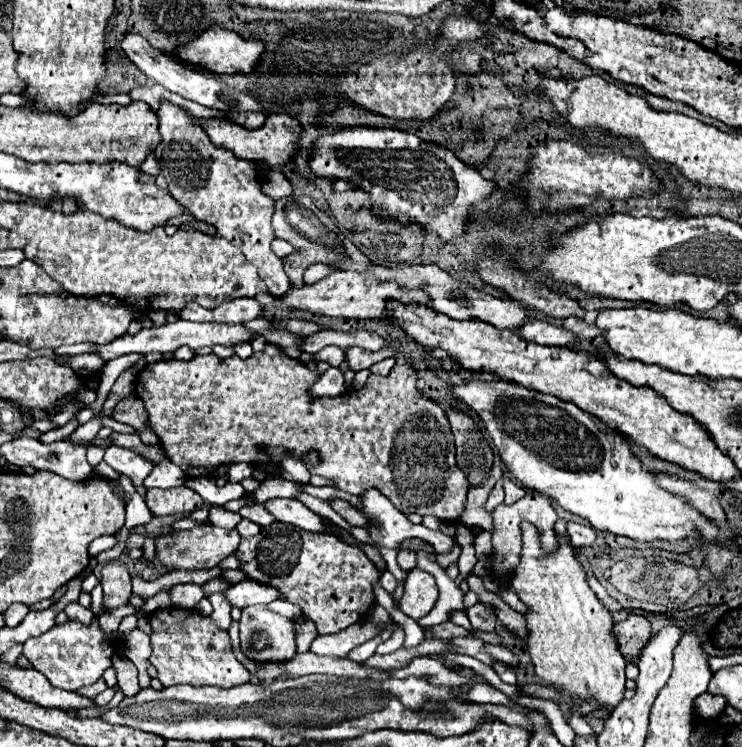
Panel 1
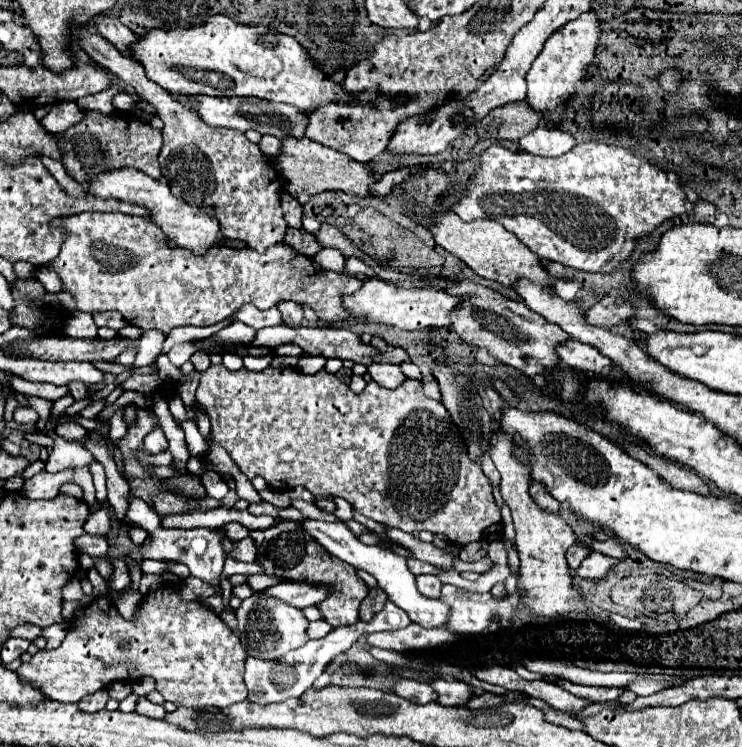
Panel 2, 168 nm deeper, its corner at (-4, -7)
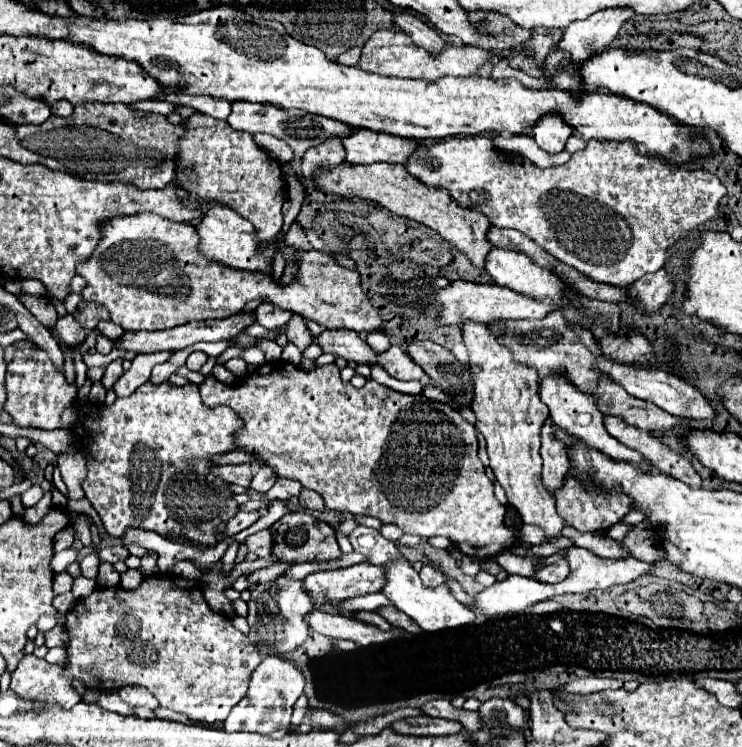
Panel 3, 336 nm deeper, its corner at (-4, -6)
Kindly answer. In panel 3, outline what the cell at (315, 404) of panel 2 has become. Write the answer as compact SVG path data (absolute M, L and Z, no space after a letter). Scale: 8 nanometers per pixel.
M276 360L276 362L266 362L262 366L258 366L252 374L248 374L244 380L240 380L240 384L224 384L218 378L214 378L212 374L206 376L206 380L200 384L200 396L204 404L210 406L224 406L228 404L242 420L242 428L236 432L234 436L234 444L252 454L256 460L260 460L262 464L270 466L280 478L292 478L298 480L304 488L318 492L324 498L326 508L330 510L338 510L338 512L350 512L350 514L364 514L364 516L374 516L382 522L390 522L396 524L398 528L402 528L406 534L416 534L422 538L430 538L430 536L444 536L448 538L462 554L472 556L472 558L492 558L498 552L502 552L504 548L510 548L514 542L514 534L504 526L504 514L506 508L496 500L494 496L494 484L488 480L486 470L482 466L482 462L478 460L478 440L476 440L476 428L472 424L468 424L462 414L452 408L450 404L442 404L442 402L434 402L428 400L422 394L400 394L394 392L382 384L376 384L374 380L368 380L362 388L354 388L350 382L342 382L340 380L340 370L334 364L326 364L320 366L312 372L306 372L290 362L284 360Z

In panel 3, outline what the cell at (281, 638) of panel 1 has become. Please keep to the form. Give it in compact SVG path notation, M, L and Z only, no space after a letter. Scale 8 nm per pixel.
M280 576L272 582L258 584L252 588L252 598L248 602L248 638L258 648L260 654L272 656L272 654L284 654L296 650L308 636L310 626L304 620L304 616L312 610L312 600L308 600L308 594L304 594L302 580L292 580L286 576Z

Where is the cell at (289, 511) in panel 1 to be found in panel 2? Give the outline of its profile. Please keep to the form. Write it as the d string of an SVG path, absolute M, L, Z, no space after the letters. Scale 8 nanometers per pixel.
M306 519L302 521L304 529L332 555L336 555L338 559L354 565L354 567L360 567L364 571L368 571L376 581L378 581L378 587L388 595L388 601L392 601L396 607L400 607L412 623L420 625L420 627L444 627L446 621L448 621L448 615L450 615L450 607L440 601L440 599L428 599L424 597L418 587L416 587L416 577L414 573L408 569L406 565L406 559L390 549L384 549L384 547L370 547L370 545L364 545L350 529L346 523L326 523L326 521L314 521L314 519Z

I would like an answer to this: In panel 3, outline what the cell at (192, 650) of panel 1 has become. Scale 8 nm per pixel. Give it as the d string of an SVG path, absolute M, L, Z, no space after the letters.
M150 576L134 592L118 588L98 588L88 598L78 600L66 614L66 660L64 664L48 664L34 654L24 656L12 672L10 690L24 698L52 698L60 706L72 708L82 696L74 688L74 680L94 690L120 690L122 686L144 686L158 700L162 708L182 712L194 720L218 722L226 720L230 710L244 698L248 690L248 674L262 662L260 652L250 646L248 636L238 632L230 618L214 612L202 594L198 580L184 580L182 576Z

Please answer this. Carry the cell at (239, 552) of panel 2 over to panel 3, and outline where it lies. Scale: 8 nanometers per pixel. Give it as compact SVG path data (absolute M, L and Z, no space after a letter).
M260 530L252 536L248 536L244 540L248 552L256 552L258 558L266 558L270 556L270 550L272 550L272 532L270 530Z

